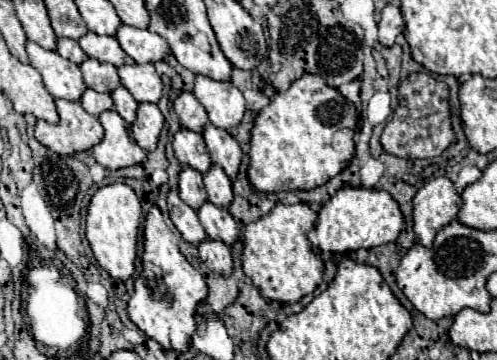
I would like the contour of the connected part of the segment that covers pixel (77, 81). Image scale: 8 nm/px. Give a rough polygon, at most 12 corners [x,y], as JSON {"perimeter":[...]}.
{"perimeter":[[27,42],[29,64],[53,98],[75,102],[87,86],[77,64]]}

